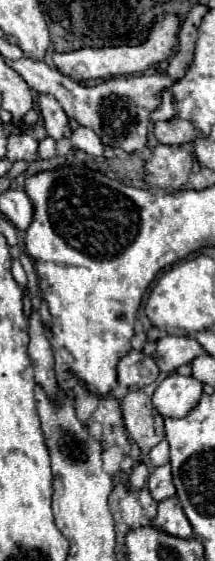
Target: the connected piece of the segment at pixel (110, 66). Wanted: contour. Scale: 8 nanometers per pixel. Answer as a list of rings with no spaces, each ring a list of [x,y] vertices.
[[[158,16],[158,20],[152,26],[152,32],[148,40],[142,46],[110,46],[110,48],[82,48],[74,52],[62,52],[54,54],[54,64],[64,72],[66,76],[74,80],[96,80],[96,78],[108,78],[108,76],[124,76],[142,72],[154,64],[160,64],[162,60],[168,60],[174,54],[176,46],[176,32],[178,32],[180,20],[176,16]]]

